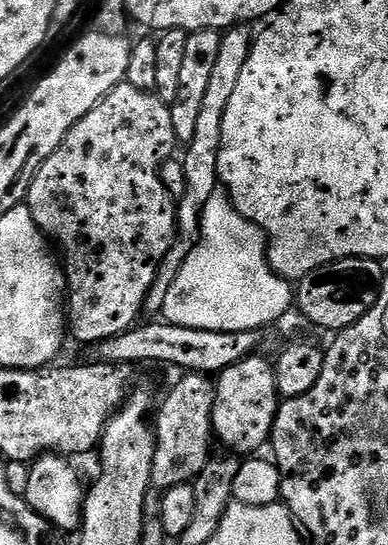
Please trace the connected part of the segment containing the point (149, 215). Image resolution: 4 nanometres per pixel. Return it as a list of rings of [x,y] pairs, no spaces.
[[[123,82],[119,83],[106,98],[98,101],[98,105],[94,105],[94,109],[90,109],[90,113],[86,113],[86,117],[82,117],[82,121],[78,121],[74,129],[70,129],[70,133],[66,133],[62,145],[58,145],[58,149],[54,149],[54,153],[50,153],[50,157],[46,157],[46,161],[38,169],[28,190],[26,206],[40,227],[40,232],[51,240],[62,260],[66,280],[66,327],[71,338],[73,335],[78,342],[95,345],[137,326],[139,319],[136,318],[144,311],[144,302],[156,280],[156,271],[166,257],[166,253],[171,249],[172,242],[176,240],[177,200],[172,199],[170,193],[166,193],[166,185],[162,185],[160,180],[160,166],[167,159],[173,158],[175,151],[172,150],[177,150],[177,147],[169,104],[163,103],[153,92],[142,91],[130,83]]]

